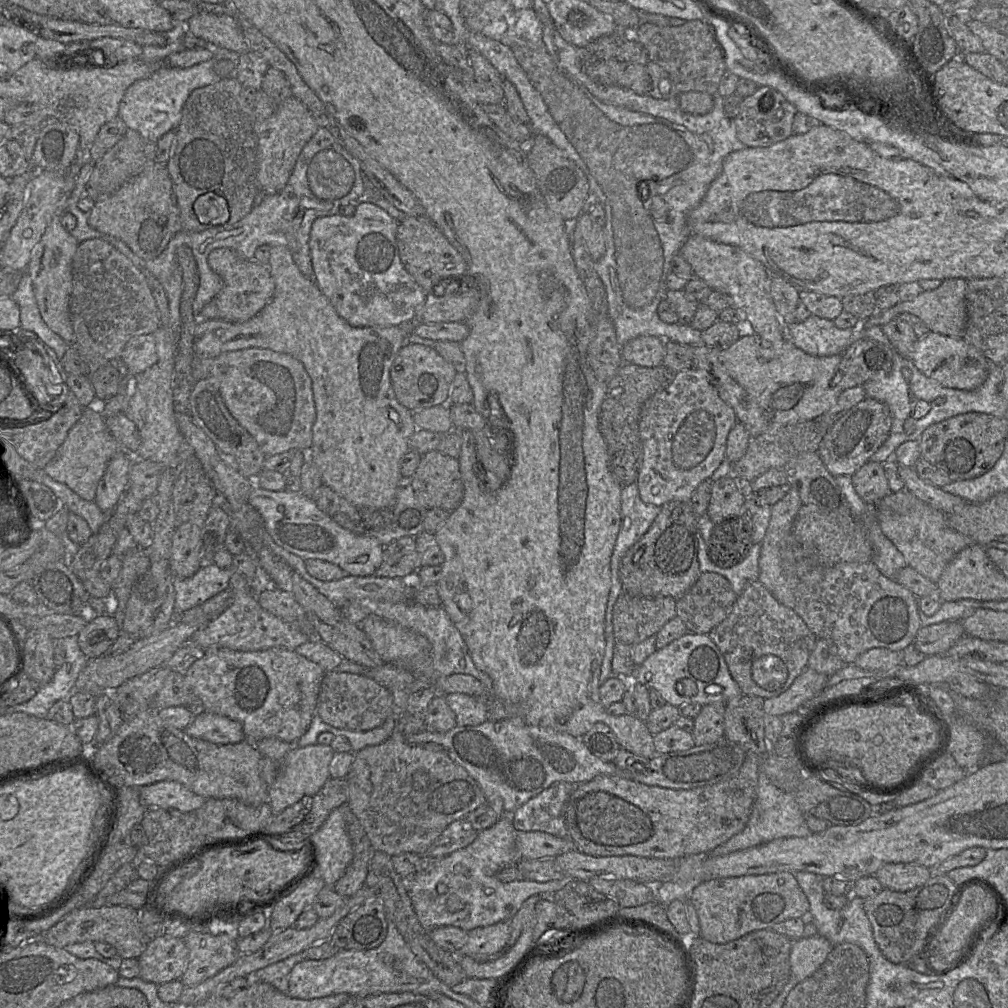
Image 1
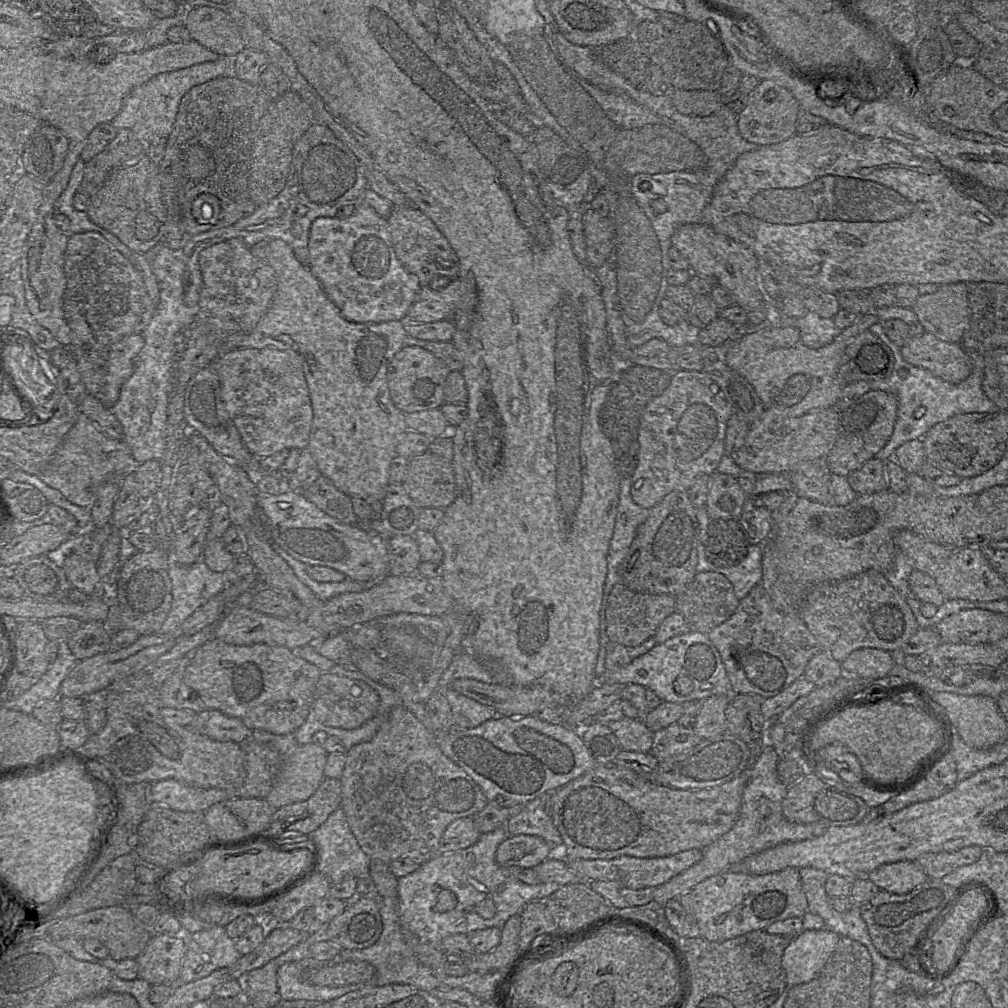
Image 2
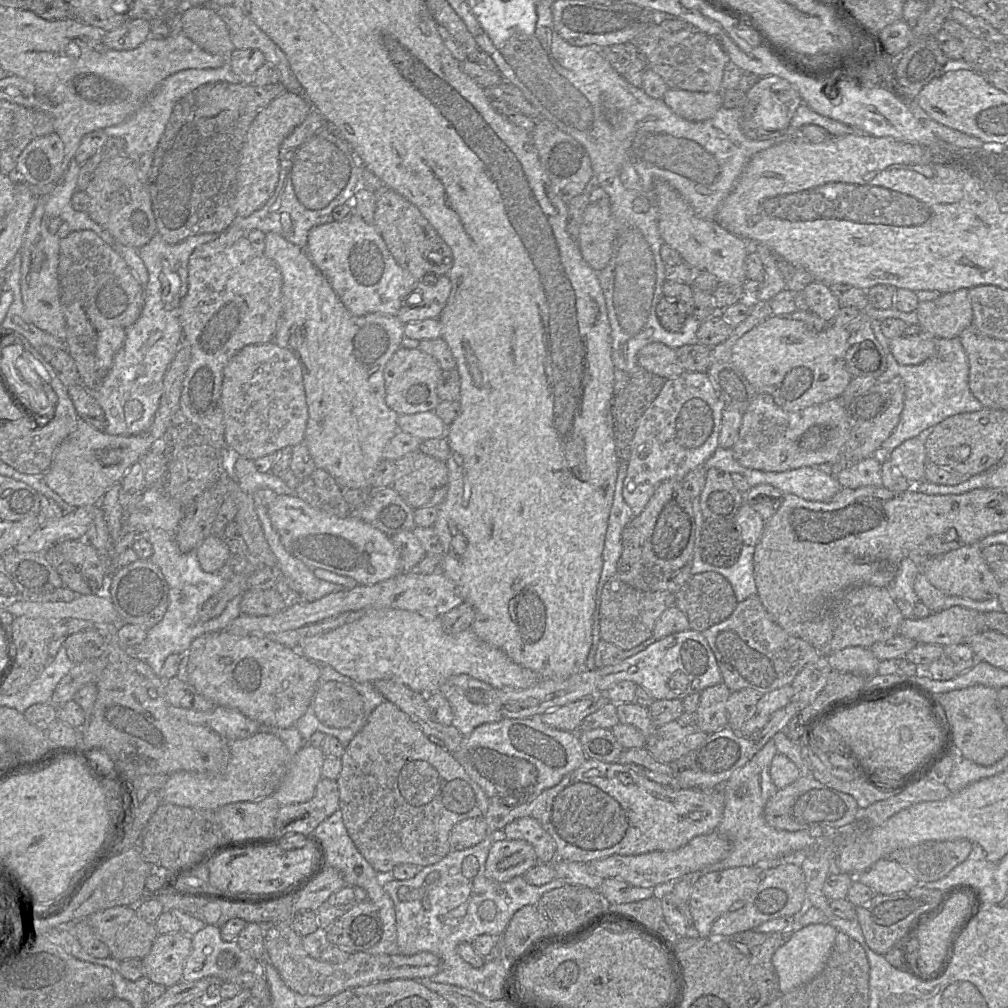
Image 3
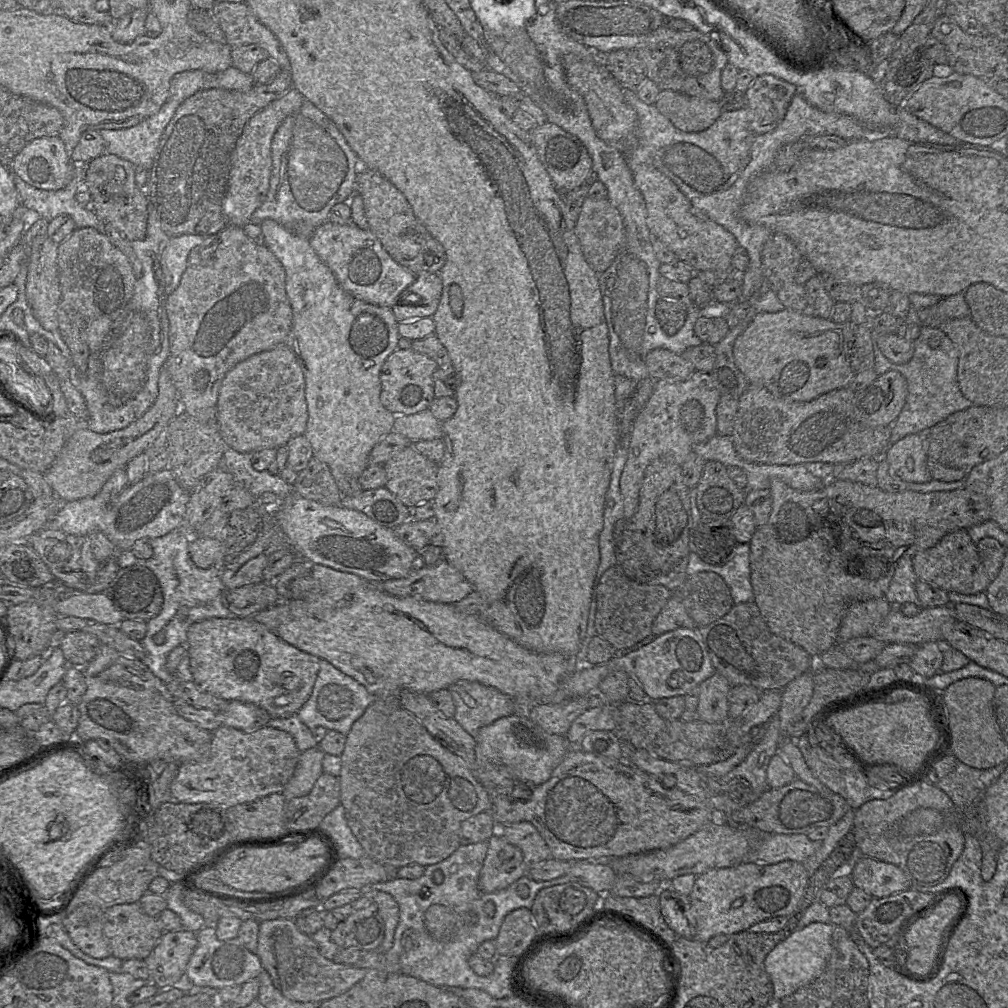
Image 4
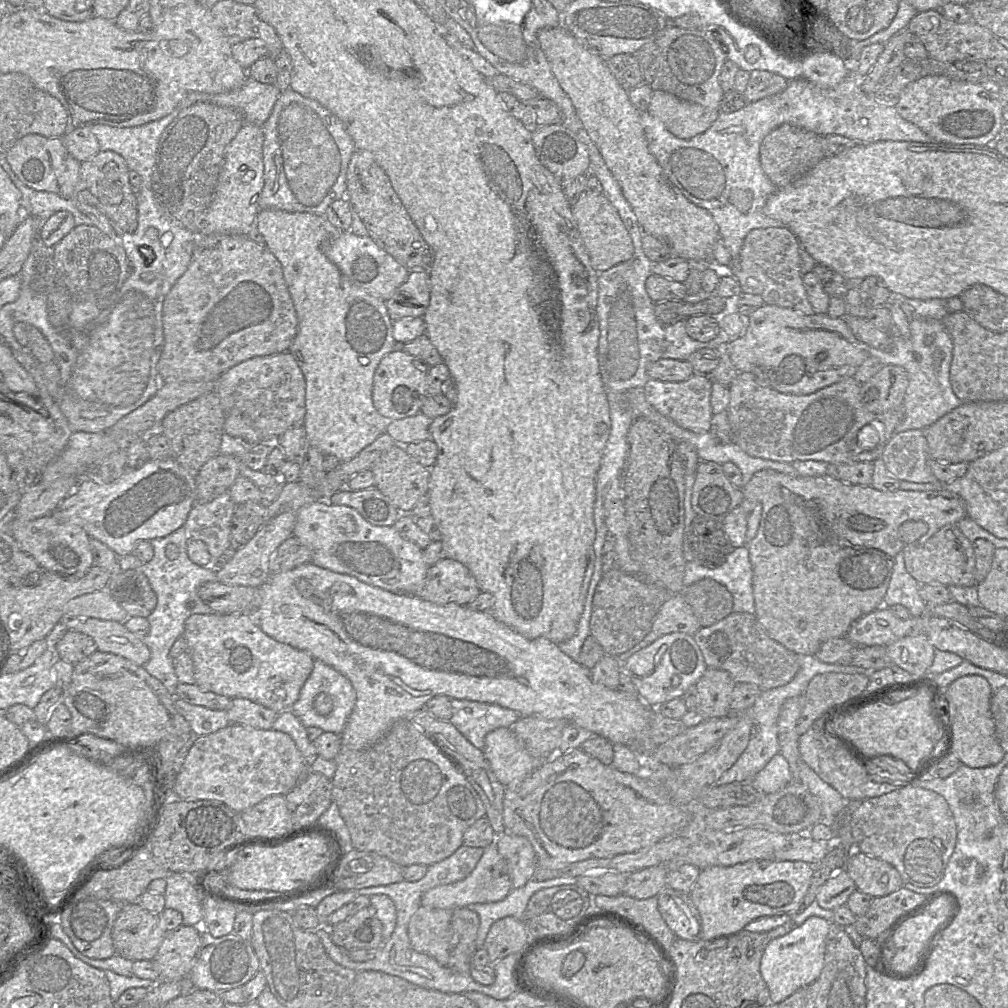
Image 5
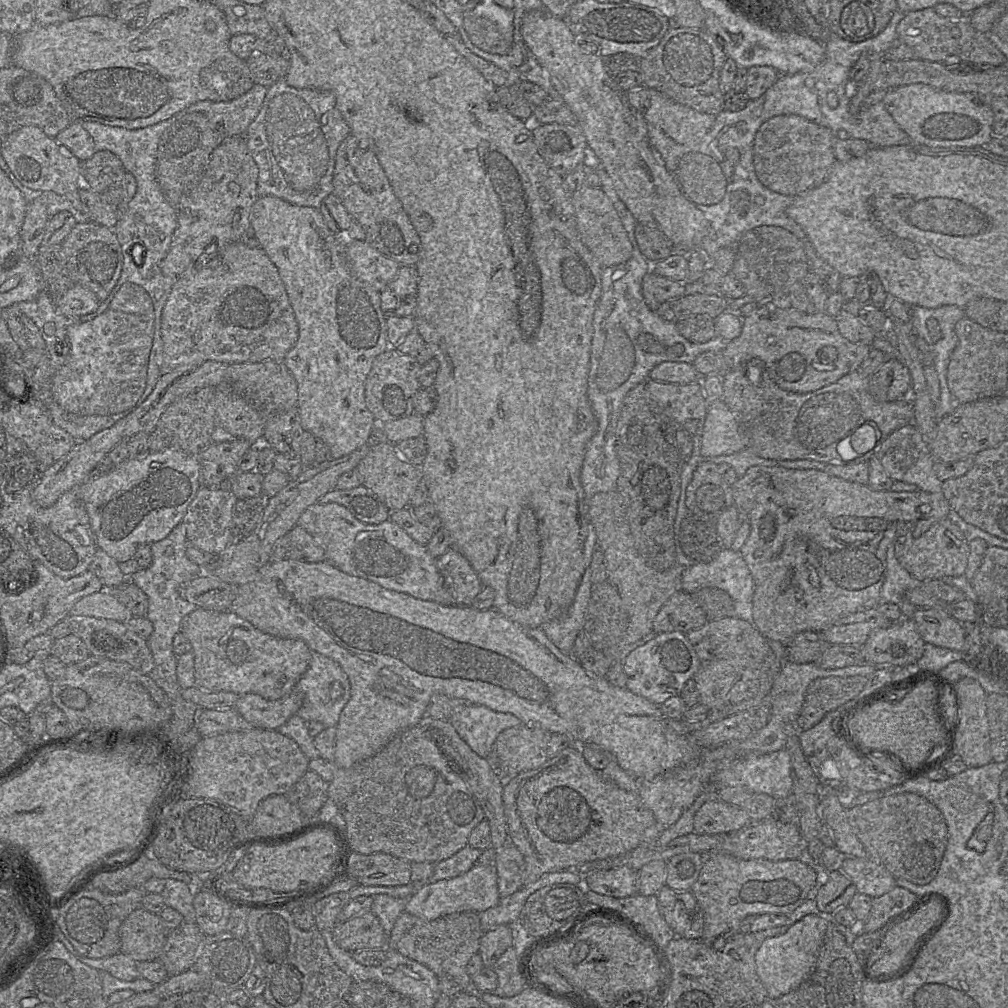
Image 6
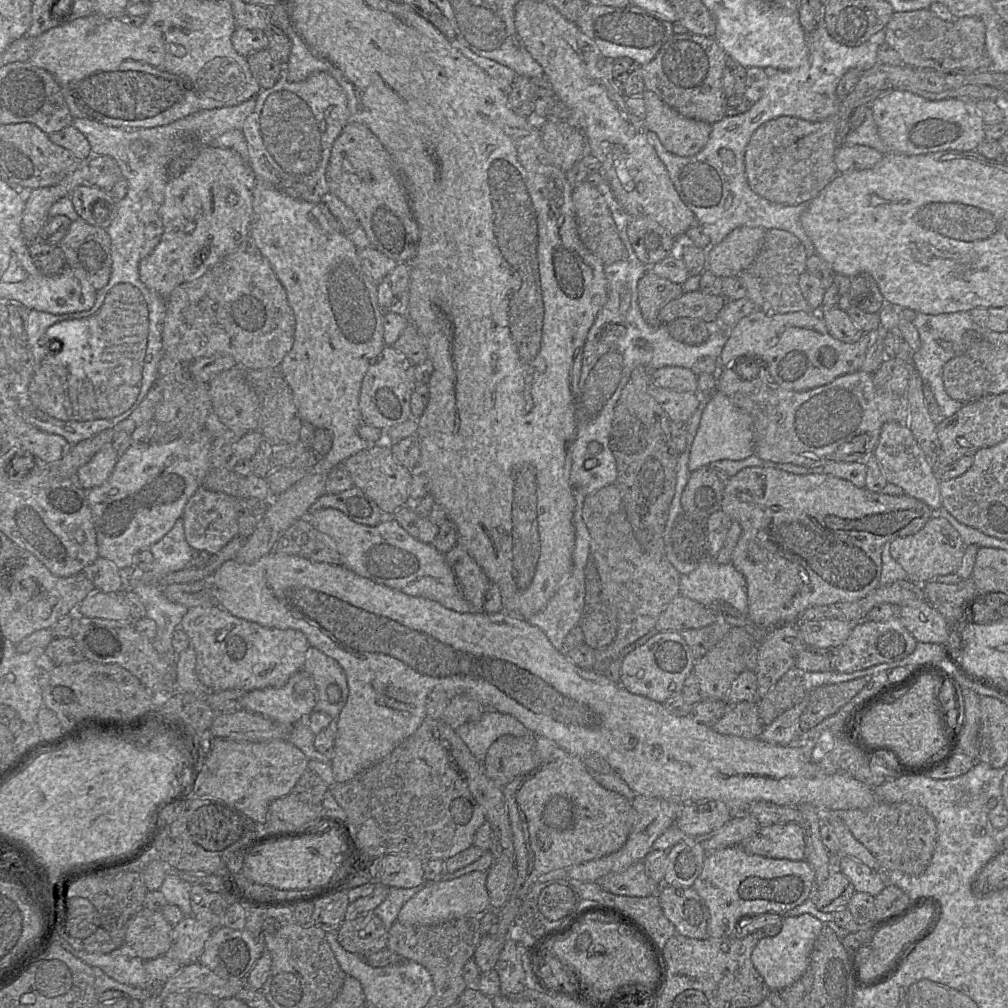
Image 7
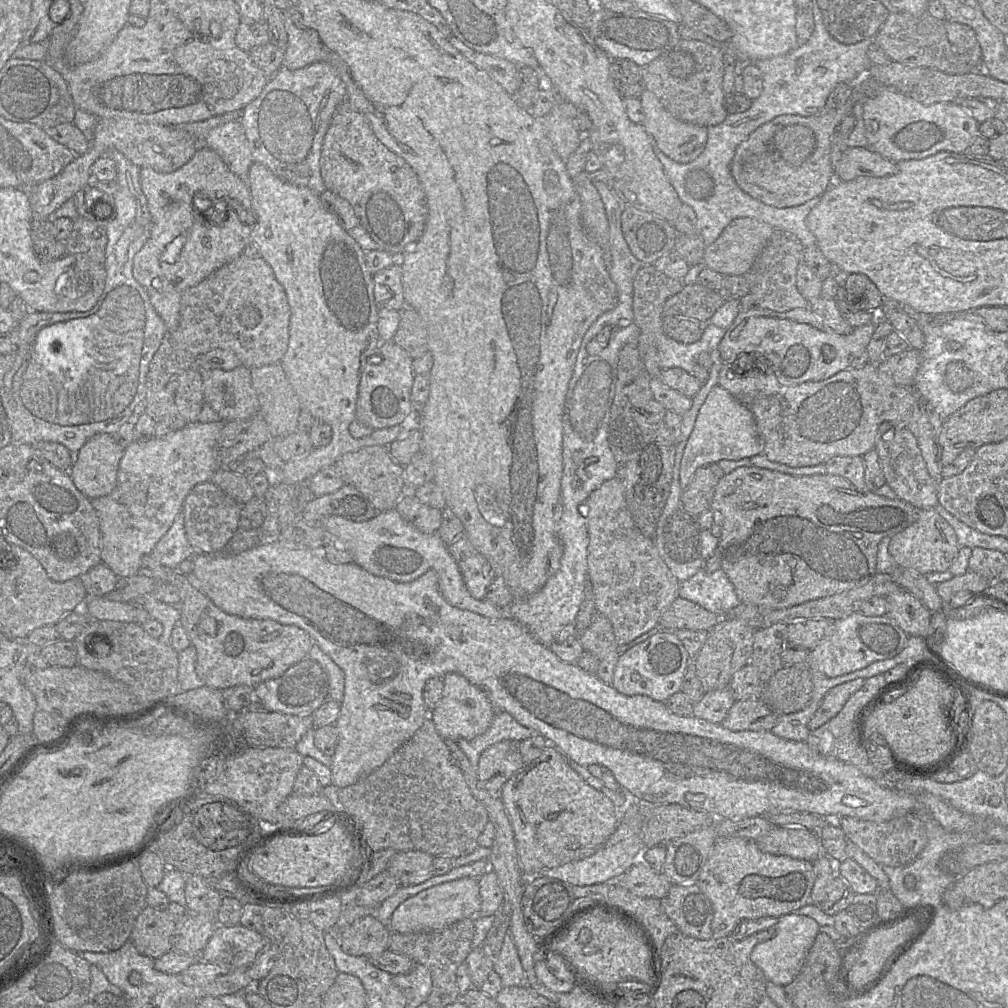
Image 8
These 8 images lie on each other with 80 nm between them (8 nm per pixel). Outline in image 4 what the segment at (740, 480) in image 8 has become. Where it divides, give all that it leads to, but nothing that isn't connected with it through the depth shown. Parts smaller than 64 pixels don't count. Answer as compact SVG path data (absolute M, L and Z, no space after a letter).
M772 479L769 486L772 510L767 522L756 528L750 540L750 582L754 594L753 602L770 631L803 648L814 658L828 651L836 645L837 632L847 608L853 602L866 601L874 598L884 598L895 571L897 560L904 554L915 555L935 546L946 534L956 530L967 530L968 528L982 524L990 520L990 508L988 501L967 489L956 489L949 491L916 492L904 490L901 492L886 492L877 486L868 486L863 483L848 480L827 480L825 486L814 491L799 491L791 488L779 479Z

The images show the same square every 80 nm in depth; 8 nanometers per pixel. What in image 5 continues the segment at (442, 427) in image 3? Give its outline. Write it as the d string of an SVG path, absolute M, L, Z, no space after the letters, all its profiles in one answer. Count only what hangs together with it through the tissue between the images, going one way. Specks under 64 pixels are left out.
M419 412L413 416L391 420L387 426L388 433L396 444L406 445L409 442L430 438L432 419Z

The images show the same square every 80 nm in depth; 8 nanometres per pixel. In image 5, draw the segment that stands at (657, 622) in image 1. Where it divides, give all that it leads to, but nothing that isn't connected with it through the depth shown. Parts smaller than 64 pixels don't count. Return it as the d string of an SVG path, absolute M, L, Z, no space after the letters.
M617 568L603 572L593 595L590 635L609 656L614 657L630 650L650 632L660 607L670 594L661 585L648 584L641 578Z

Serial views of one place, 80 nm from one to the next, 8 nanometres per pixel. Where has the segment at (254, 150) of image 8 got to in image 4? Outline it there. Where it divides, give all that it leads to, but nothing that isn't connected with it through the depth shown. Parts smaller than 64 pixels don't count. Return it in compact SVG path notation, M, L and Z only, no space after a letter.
M304 100L304 103L302 104L299 112L287 117L276 130L271 144L271 156L272 172L270 177L269 190L263 203L252 214L250 223L260 225L262 221L266 219L271 219L285 227L294 235L302 238L309 238L318 227L327 222L330 210L334 205L339 203L348 203L348 200L351 198L351 196L355 194L356 176L360 168L360 162L358 160L358 157L348 145L344 136L335 126L335 124L322 111L320 111L314 104L312 104L308 100Z

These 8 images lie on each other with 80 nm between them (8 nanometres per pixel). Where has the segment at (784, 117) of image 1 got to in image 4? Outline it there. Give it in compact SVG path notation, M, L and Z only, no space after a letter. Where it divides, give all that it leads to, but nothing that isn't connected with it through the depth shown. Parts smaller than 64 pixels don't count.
M773 75L756 77L745 92L747 107L754 114L750 130L758 134L775 130L797 93L795 85Z

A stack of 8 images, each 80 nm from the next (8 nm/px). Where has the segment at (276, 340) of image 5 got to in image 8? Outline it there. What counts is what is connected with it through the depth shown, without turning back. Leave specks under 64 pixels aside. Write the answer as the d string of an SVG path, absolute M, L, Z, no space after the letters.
M241 254L184 292L179 325L168 335L178 348L195 358L213 349L230 350L238 356L243 366L253 369L281 362L288 347L290 313L285 290L270 265L262 257L251 259Z

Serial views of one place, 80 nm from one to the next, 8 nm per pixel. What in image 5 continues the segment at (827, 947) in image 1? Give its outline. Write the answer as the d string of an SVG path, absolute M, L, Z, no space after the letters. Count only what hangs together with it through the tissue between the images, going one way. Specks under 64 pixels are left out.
M810 917L782 937L773 939L766 947L760 963L760 972L770 992L770 1003L779 1004L797 990L813 983L824 966L826 939L830 922Z

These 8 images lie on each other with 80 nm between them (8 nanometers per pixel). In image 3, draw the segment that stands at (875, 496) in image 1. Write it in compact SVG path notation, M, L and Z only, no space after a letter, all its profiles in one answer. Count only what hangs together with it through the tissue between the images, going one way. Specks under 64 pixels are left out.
M871 455L845 468L837 469L835 478L844 488L882 487L882 456Z

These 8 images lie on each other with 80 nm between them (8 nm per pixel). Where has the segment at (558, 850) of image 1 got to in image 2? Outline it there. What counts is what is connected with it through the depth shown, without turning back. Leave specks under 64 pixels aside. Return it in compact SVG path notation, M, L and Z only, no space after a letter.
M533 835L509 836L497 848L495 860L500 867L533 868L552 856L547 842Z

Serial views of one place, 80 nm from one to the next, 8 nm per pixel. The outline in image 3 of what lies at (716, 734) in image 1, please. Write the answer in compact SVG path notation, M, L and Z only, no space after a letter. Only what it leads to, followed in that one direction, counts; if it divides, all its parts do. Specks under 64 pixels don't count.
M723 682L707 687L700 693L696 725L708 735L728 726L726 702L730 694Z

